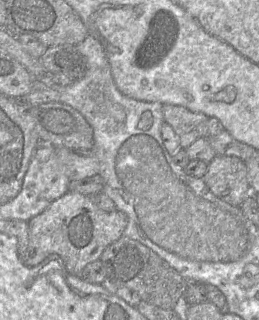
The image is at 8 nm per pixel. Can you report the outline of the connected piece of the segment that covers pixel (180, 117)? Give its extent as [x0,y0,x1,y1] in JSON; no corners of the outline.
[163,104,208,149]

